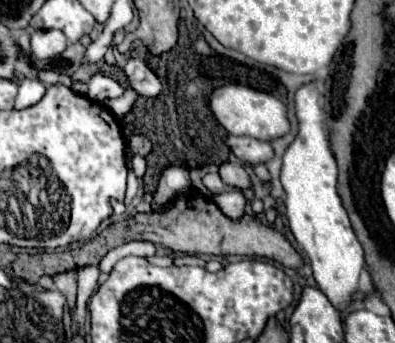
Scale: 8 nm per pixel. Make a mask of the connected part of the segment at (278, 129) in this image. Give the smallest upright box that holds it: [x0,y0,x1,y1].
[211,84,291,142]

